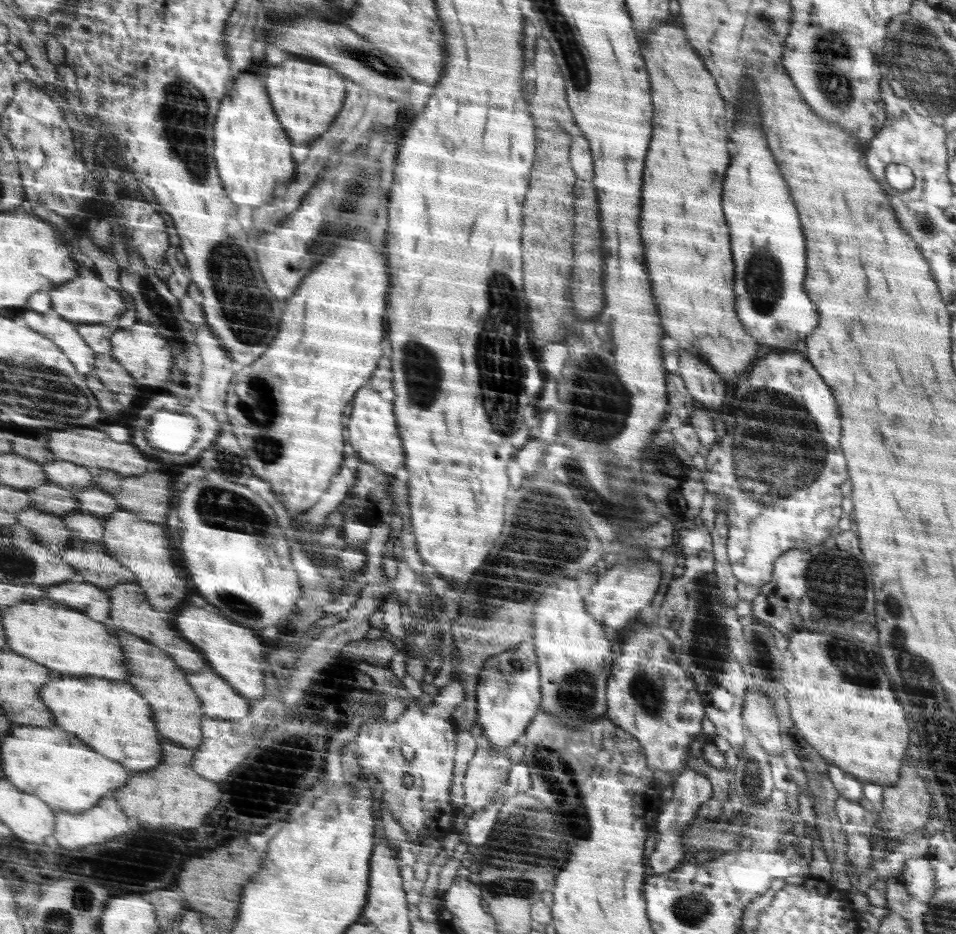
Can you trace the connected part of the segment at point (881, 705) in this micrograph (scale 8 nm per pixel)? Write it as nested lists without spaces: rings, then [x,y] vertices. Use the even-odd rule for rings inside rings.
[[[804,630],[790,638],[782,668],[782,682],[788,692],[786,698],[790,702],[792,720],[800,728],[802,736],[828,764],[842,768],[861,782],[876,783],[882,787],[899,782],[902,758],[910,746],[910,726],[906,724],[906,712],[890,690],[890,680],[874,646],[864,644],[852,636],[840,638],[828,632]]]

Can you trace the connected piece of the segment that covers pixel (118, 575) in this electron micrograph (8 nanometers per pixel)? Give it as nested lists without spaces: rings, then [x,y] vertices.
[[[69,548],[62,553],[62,557],[72,563],[78,573],[84,575],[84,580],[100,587],[111,589],[119,584],[136,583],[138,580],[138,575],[131,568],[106,552]]]

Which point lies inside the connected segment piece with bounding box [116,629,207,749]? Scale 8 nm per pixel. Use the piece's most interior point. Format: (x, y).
(179, 710)

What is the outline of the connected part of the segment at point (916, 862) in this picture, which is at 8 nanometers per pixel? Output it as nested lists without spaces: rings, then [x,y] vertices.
[[[924,857],[906,861],[899,880],[910,898],[928,903],[937,890],[938,878],[931,860]]]

